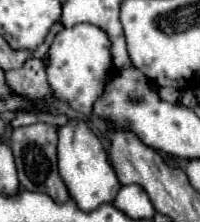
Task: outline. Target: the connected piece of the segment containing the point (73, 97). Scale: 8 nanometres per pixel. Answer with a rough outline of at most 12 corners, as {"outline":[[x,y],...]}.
{"outline":[[94,24],[56,34],[46,60],[54,96],[90,116],[116,68]]}

